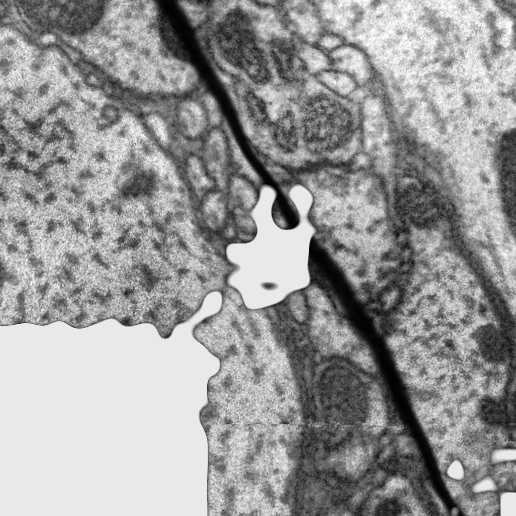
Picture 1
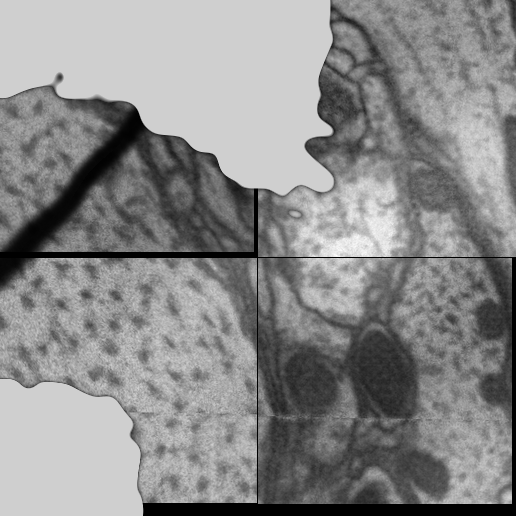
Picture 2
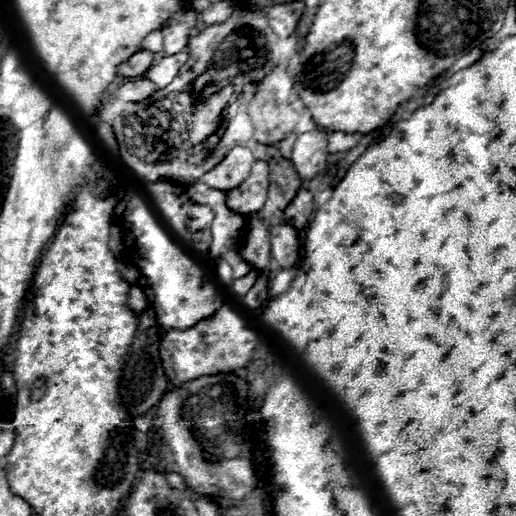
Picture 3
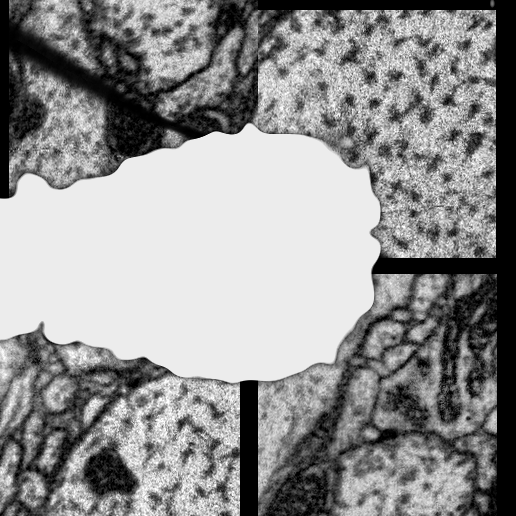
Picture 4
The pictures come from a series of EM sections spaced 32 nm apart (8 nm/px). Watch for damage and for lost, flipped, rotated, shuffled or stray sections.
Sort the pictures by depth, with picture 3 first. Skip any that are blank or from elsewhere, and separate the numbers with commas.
3, 1, 2, 4

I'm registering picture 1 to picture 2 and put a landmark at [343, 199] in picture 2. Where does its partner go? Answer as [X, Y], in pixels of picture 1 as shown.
[333, 213]

